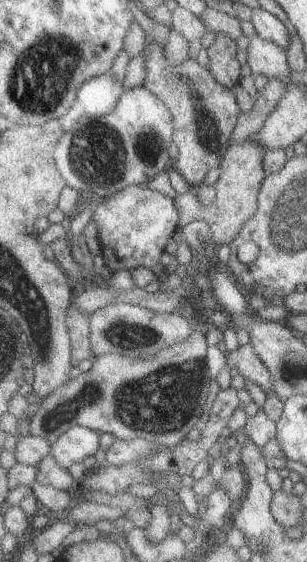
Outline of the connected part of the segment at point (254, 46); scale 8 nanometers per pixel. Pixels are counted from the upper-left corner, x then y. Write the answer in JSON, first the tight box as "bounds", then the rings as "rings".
{"bounds":[246,36,290,85],"rings":[[[258,36],[250,38],[246,48],[246,61],[253,75],[276,78],[286,85],[290,83],[290,69],[286,64],[285,51],[276,44]]]}

